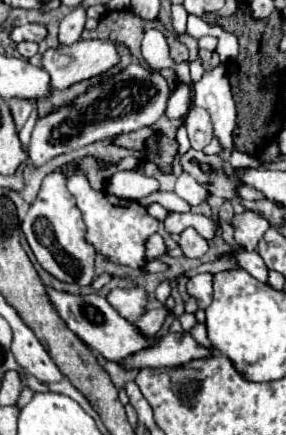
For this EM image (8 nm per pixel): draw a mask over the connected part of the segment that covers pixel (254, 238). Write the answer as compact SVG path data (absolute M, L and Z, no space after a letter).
M246 211L242 215L234 215L232 225L236 229L234 231L236 243L240 243L246 251L254 251L258 247L260 237L270 227L270 223L256 211Z

